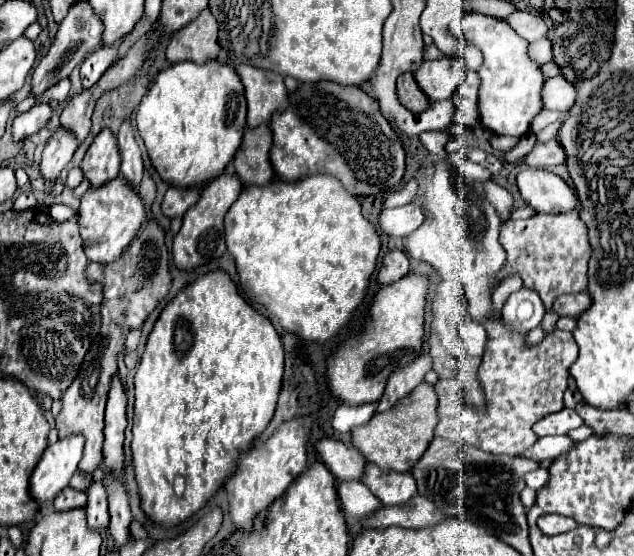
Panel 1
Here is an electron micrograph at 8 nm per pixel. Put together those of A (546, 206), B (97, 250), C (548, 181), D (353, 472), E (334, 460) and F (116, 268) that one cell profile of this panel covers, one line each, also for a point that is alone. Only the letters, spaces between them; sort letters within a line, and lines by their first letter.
A C
B
D E
F

